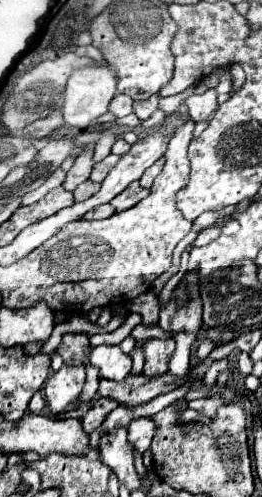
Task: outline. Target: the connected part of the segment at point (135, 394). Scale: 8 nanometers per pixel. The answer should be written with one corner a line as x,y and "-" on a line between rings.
187,372
185,376
173,376
173,374
165,374
161,378
153,378
149,380
147,376
139,374
139,376
127,376
125,382
111,382
111,380
99,380
99,396
107,396
113,398
121,404
143,404
153,400
159,394
177,390
181,384
189,382
189,390
199,390
203,388
203,378
191,380
191,374

